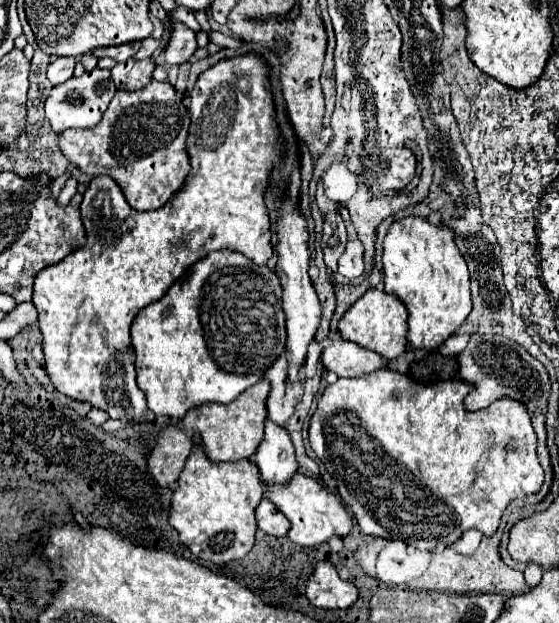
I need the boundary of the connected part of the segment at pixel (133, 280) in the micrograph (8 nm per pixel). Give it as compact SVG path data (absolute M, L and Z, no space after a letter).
M257 53L237 55L221 59L203 71L191 91L189 111L193 119L187 135L191 171L175 197L157 211L139 213L125 201L121 189L113 185L107 175L91 179L81 203L87 243L35 277L33 303L39 311L47 375L57 391L103 409L111 419L137 421L147 415L145 393L135 383L135 353L131 347L131 323L135 315L149 303L161 299L193 263L211 251L239 251L257 265L267 263L273 255L271 217L265 205L265 189L269 187L271 171L281 159L285 159L285 143L275 119L275 103L265 59Z

